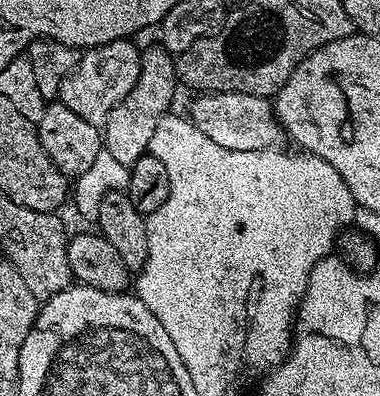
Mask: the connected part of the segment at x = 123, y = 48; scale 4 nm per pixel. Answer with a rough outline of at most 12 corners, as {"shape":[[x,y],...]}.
{"shape":[[122,40],[86,49],[60,102],[104,127],[139,80],[141,50]]}

